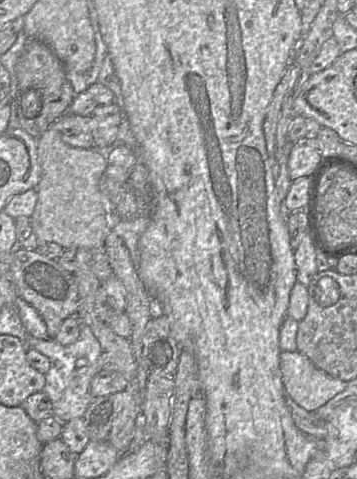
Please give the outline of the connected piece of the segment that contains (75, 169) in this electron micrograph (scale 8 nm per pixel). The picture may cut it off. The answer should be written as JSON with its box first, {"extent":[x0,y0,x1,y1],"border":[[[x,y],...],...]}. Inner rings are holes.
{"extent":[31,129,113,249],"border":[[[48,129],[37,138],[38,160],[41,166],[41,179],[34,188],[38,198],[31,215],[31,225],[38,239],[54,242],[64,249],[104,247],[111,230],[113,208],[108,197],[102,194],[102,179],[107,166],[108,150],[75,148],[65,143],[58,130]]]}

